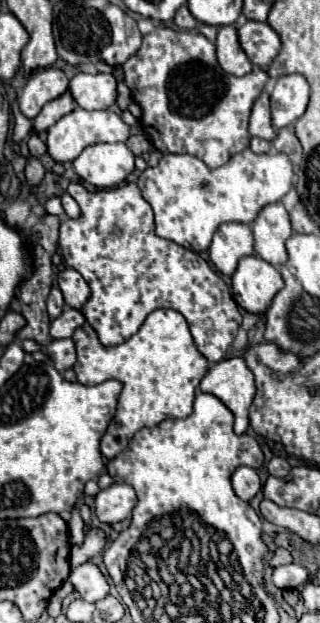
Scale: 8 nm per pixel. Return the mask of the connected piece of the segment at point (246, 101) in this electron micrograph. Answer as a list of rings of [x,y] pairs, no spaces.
[[[158,27],[152,33],[144,35],[140,49],[122,65],[122,69],[124,83],[132,91],[132,99],[142,107],[140,125],[158,151],[190,153],[204,159],[208,165],[218,167],[250,145],[248,117],[252,103],[268,81],[266,71],[252,71],[244,77],[228,75],[216,61],[216,47],[204,35],[174,31],[170,27]]]

